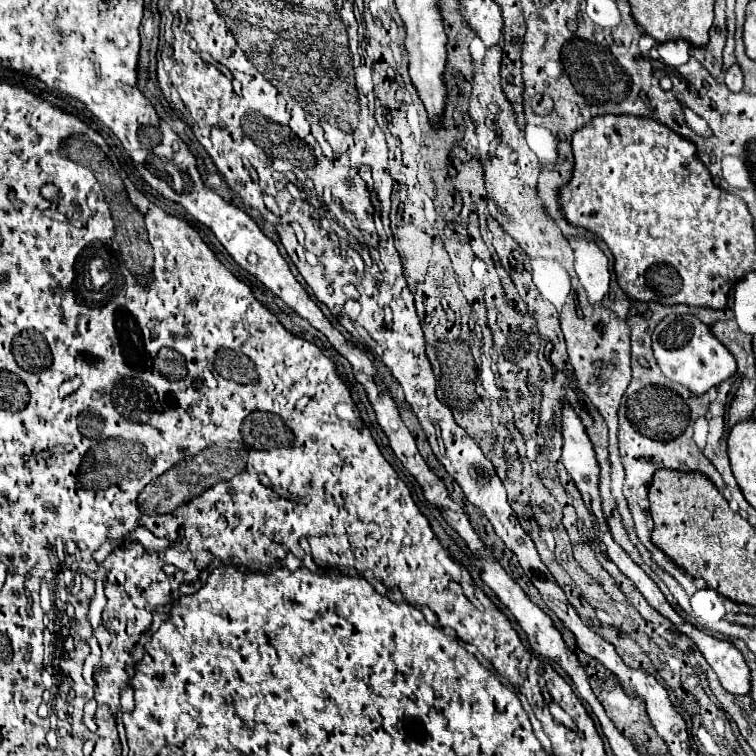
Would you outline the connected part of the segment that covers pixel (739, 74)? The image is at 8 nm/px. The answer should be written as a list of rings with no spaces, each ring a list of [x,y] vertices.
[[[735,63],[731,65],[727,71],[725,71],[725,85],[733,91],[733,93],[739,93],[743,89],[743,71],[741,67]]]

